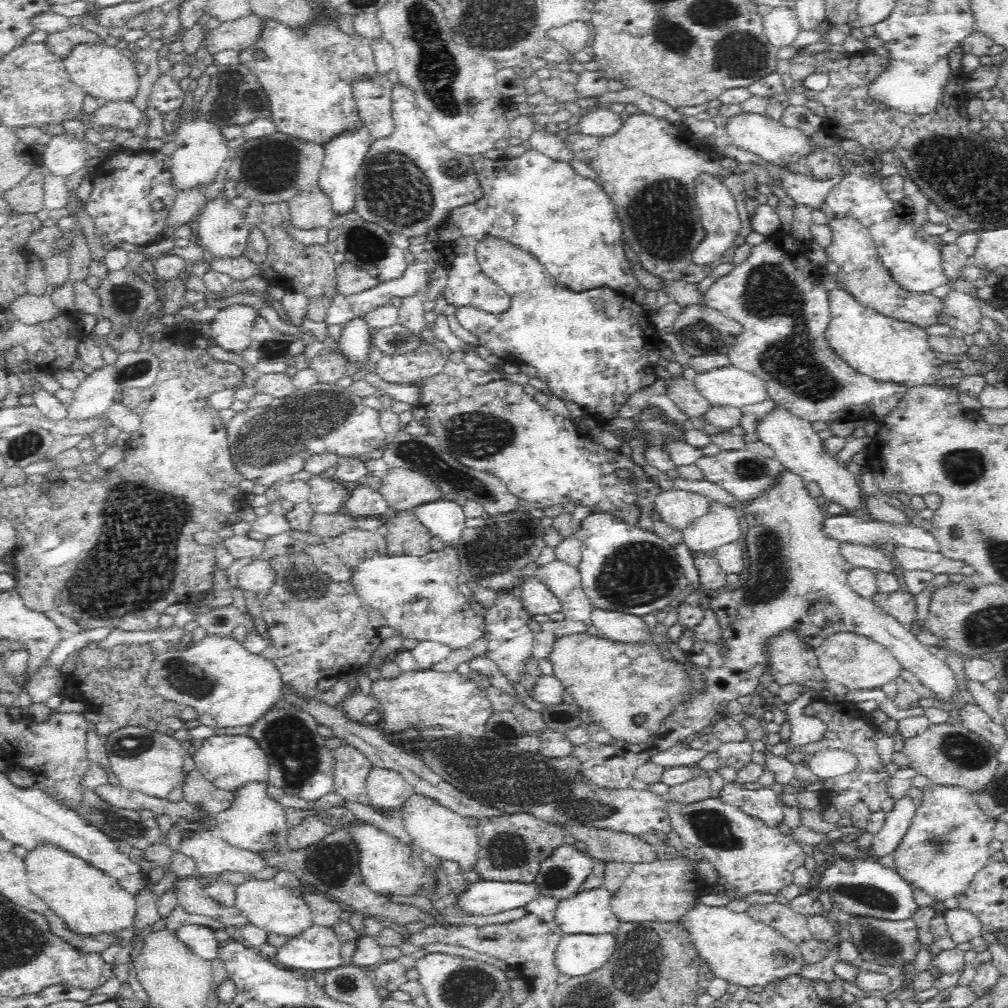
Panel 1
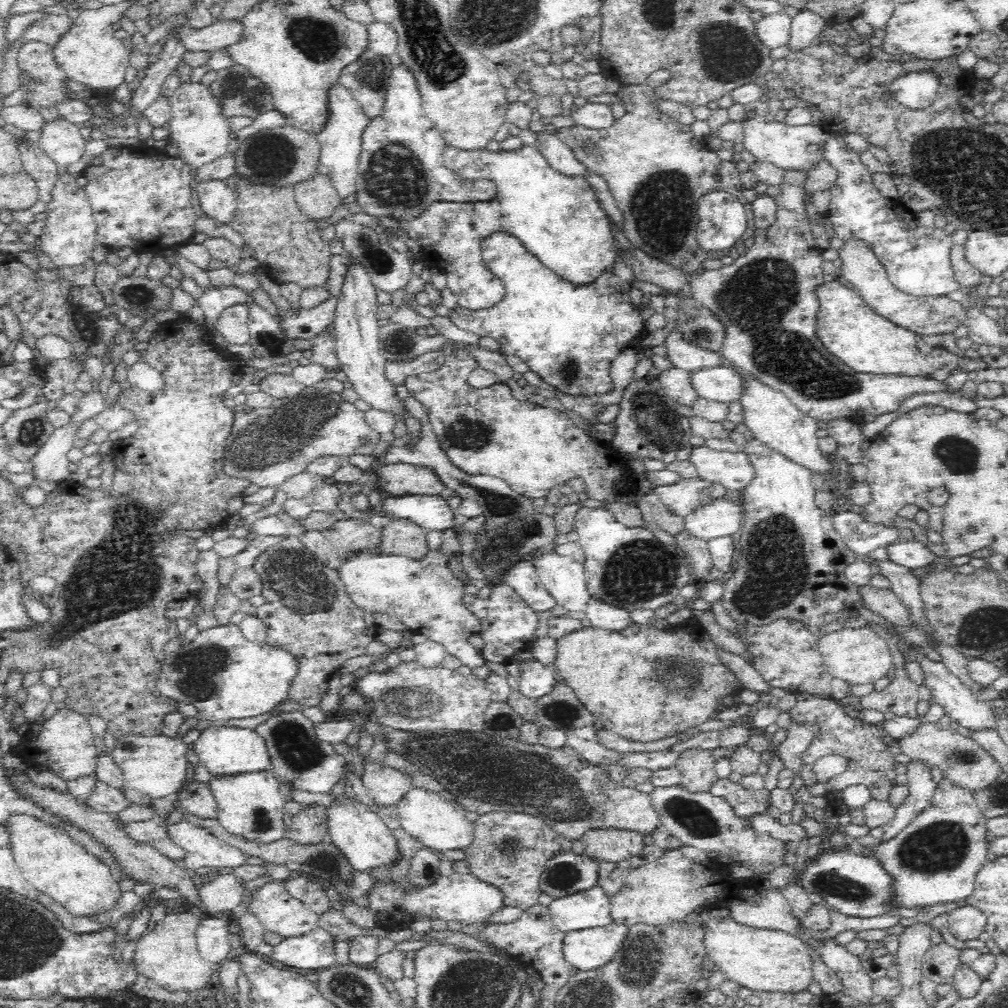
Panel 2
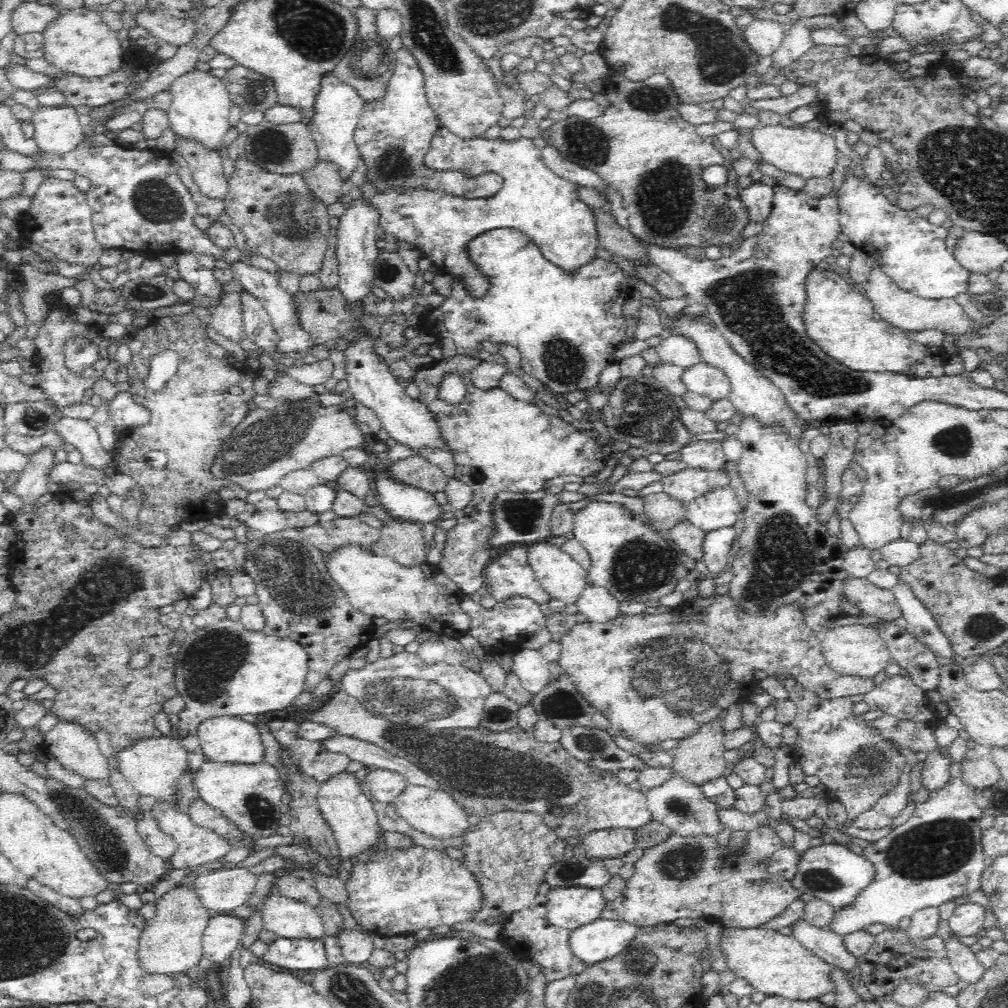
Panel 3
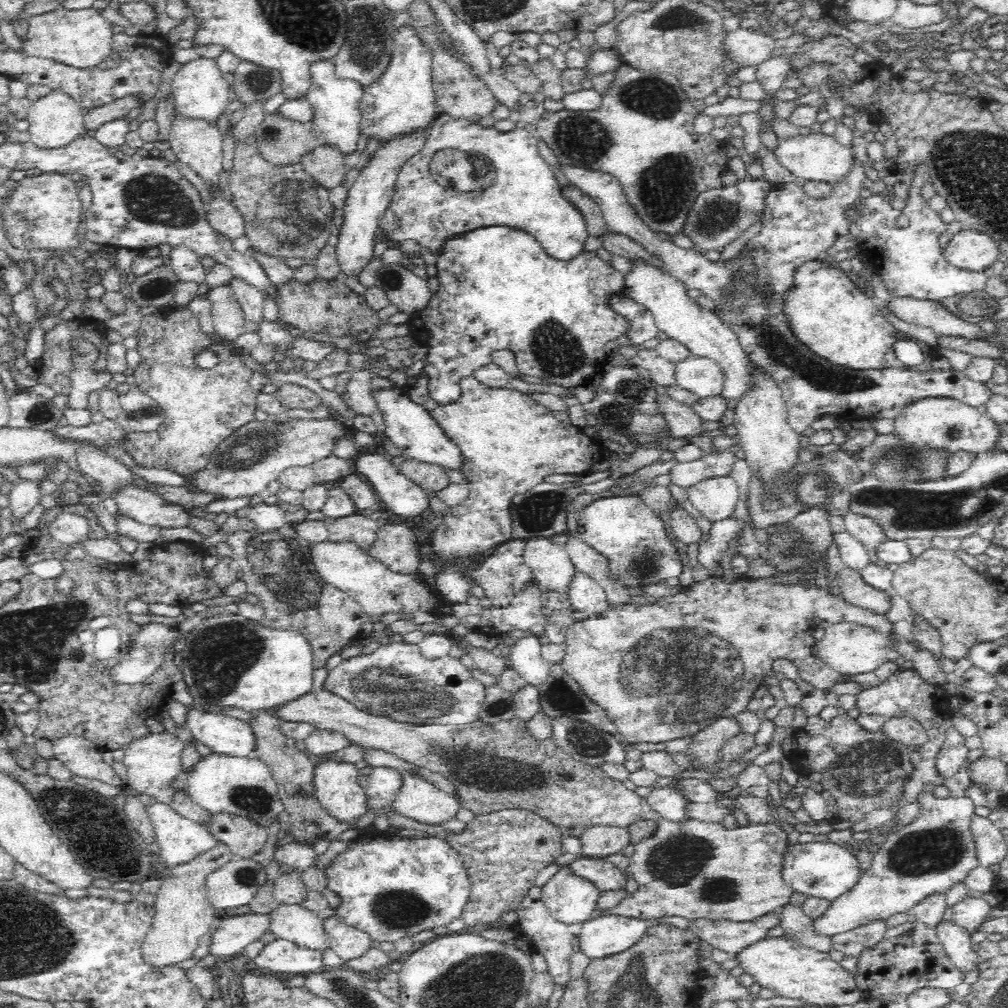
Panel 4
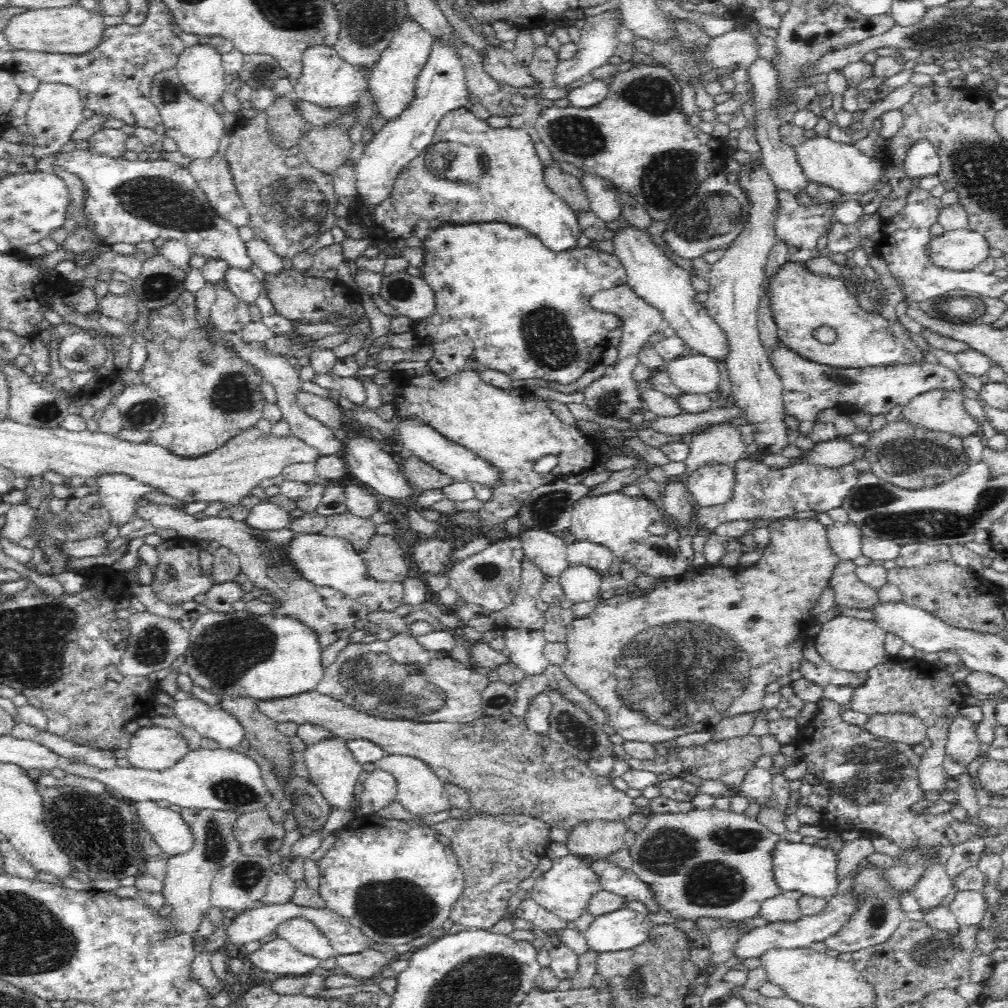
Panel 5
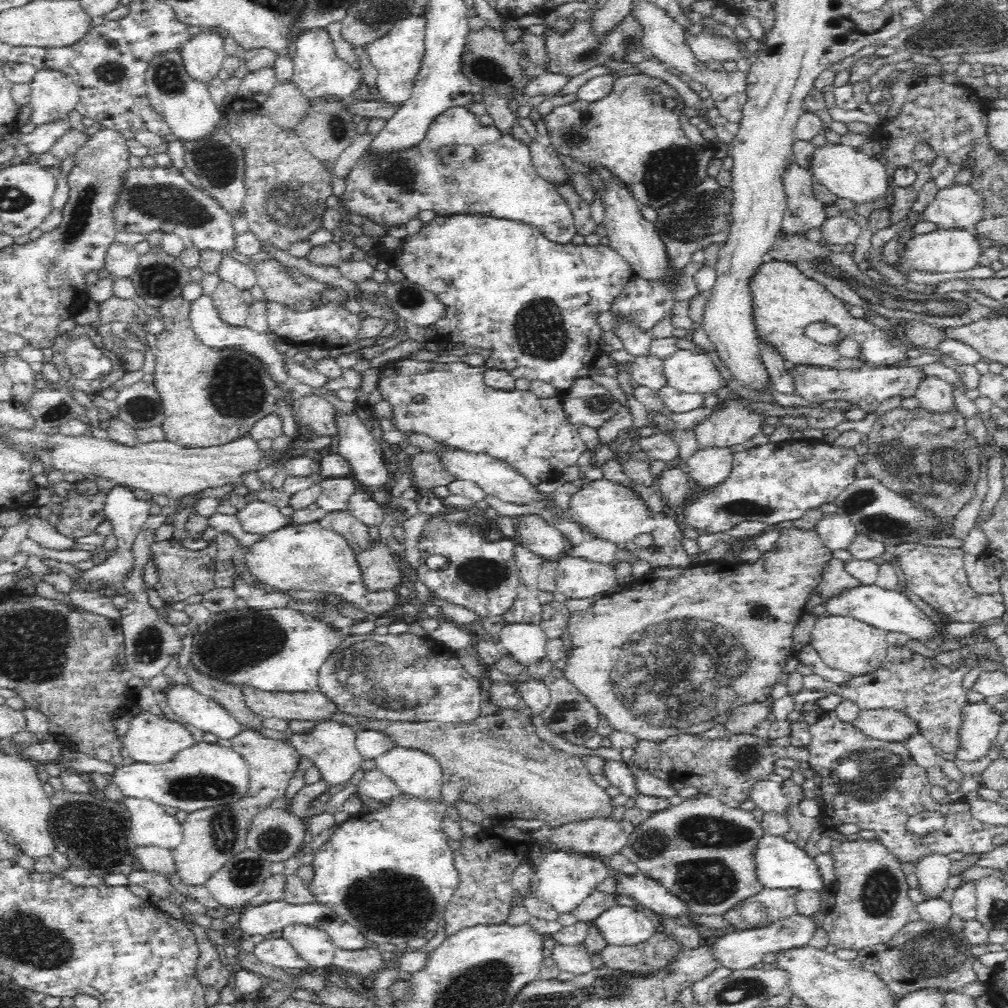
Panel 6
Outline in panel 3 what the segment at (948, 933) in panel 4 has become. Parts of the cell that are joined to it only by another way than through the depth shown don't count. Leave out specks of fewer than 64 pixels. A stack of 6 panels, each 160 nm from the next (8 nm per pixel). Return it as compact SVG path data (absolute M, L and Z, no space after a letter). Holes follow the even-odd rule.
M950 936L945 946L947 957L959 980L963 984L976 984L982 978L985 968L982 968L975 953L970 950L970 947L958 942L955 936Z

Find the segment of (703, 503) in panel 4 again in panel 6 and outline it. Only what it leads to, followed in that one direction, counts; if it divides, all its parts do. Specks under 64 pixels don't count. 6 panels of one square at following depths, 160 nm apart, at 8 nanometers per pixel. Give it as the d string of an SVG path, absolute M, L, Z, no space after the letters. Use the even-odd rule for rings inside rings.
M708 448L697 450L686 462L688 477L702 490L712 490L726 480L733 466L730 448Z

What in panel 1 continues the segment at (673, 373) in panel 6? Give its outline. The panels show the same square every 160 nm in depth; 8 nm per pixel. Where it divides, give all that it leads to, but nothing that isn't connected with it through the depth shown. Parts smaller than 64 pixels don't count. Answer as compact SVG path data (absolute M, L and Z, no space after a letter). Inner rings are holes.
M725 366L697 374L693 380L700 394L713 405L742 407L769 399L767 382L754 373Z

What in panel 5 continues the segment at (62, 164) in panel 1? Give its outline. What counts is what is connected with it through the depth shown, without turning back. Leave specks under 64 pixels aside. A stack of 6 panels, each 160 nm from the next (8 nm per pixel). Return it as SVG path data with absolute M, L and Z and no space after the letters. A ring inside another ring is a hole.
M42 83L33 95L25 123L28 125L28 134L34 137L34 158L44 158L62 150L62 146L73 138L73 133L85 120L84 109L78 91L74 88L54 83Z

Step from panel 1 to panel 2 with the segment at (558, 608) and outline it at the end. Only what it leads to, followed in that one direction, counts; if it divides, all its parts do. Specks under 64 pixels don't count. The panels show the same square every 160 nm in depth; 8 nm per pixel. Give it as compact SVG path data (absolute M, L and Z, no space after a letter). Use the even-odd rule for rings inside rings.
M532 559L521 560L503 577L502 583L514 588L523 602L534 612L546 612L556 606L556 600L540 581Z

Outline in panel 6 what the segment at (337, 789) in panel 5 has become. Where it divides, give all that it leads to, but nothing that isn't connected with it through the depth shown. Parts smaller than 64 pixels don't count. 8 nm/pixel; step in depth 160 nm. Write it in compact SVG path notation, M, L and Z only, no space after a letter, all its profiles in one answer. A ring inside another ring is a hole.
M336 722L316 723L314 732L310 734L293 734L291 744L298 751L298 754L308 760L312 760L314 768L320 772L320 778L328 786L342 786L348 780L355 780L361 775L361 764L363 758L355 745L357 733L347 726L342 726Z

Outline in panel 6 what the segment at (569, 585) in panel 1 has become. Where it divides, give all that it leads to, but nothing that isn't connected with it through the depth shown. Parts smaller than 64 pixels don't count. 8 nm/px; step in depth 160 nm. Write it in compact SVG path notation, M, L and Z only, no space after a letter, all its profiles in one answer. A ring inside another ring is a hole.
M540 515L519 516L517 525L516 542L532 555L542 558L545 562L554 562L567 554L563 534Z

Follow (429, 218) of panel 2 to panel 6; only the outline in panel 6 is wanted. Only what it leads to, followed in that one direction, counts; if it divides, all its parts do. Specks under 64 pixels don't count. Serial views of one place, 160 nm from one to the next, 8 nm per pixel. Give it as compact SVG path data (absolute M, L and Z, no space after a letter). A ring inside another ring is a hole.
M455 107L439 116L430 126L427 138L410 151L390 154L388 158L376 162L366 150L366 154L358 160L358 164L345 180L346 190L341 197L342 205L347 211L365 216L374 224L380 224L385 231L394 226L404 226L418 217L422 210L433 210L438 217L466 214L518 221L537 228L550 242L562 245L572 243L572 238L577 233L572 210L557 192L556 186L536 172L529 146L516 140L512 133L501 132L496 126L482 126L476 117L469 112L468 107ZM450 145L472 146L476 150L476 158L464 168L445 166L438 153L442 153Z

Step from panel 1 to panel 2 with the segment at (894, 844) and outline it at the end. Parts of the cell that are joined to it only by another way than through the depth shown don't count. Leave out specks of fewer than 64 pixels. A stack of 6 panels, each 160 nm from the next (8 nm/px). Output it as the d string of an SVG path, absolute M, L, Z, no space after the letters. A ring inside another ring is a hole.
M907 759L908 796L902 804L897 806L893 820L888 824L872 829L869 834L881 842L888 842L896 838L905 830L910 822L924 810L931 801L936 783L930 773L931 768L918 761Z

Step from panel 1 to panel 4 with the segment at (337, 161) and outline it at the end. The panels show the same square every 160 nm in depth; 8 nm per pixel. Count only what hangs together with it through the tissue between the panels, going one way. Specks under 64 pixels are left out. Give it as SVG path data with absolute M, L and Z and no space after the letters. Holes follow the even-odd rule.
M333 61L314 65L311 69L313 88L305 97L312 106L313 118L308 123L310 131L328 149L336 149L344 158L354 154L360 140L360 122L362 119L361 103L364 89L354 81L344 81L335 75Z

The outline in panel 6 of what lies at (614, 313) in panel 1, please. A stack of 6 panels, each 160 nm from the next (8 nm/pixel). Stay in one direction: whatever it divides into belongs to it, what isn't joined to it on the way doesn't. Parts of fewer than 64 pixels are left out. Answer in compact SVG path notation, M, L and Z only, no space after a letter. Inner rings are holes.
M458 214L450 217L438 217L426 223L415 235L407 235L400 240L402 251L400 256L394 258L395 267L398 268L406 279L419 284L428 292L434 293L445 306L443 321L429 327L436 332L434 341L443 342L454 346L455 350L464 348L478 348L490 350L490 358L485 361L487 369L495 368L504 370L514 378L527 378L528 380L543 380L552 384L558 394L564 394L579 378L578 372L582 366L590 366L598 354L600 339L602 338L602 326L598 324L598 316L611 310L611 304L619 290L634 276L634 271L627 264L621 254L618 254L608 245L577 245L574 243L562 245L550 242L537 228L518 221L505 220L505 218L486 217L482 215Z

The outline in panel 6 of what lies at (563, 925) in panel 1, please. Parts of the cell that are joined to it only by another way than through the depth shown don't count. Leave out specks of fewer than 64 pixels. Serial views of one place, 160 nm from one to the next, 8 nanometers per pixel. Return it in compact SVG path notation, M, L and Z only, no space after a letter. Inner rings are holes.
M556 850L545 854L533 873L532 886L535 895L559 914L573 913L578 905L590 896L610 875L610 867L599 856L576 854Z

